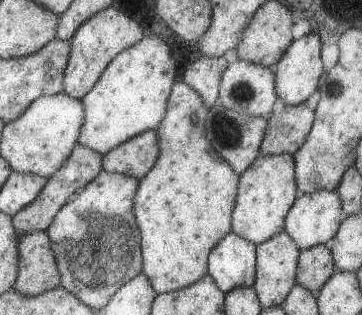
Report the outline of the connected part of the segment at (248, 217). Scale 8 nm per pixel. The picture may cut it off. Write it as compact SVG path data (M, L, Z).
M288 153L272 156L259 154L252 161L252 164L242 174L239 174L234 208L231 212L231 231L236 236L246 239L252 244L257 245L263 243L265 240L283 231L286 213L290 210L298 194L295 183L293 155Z

